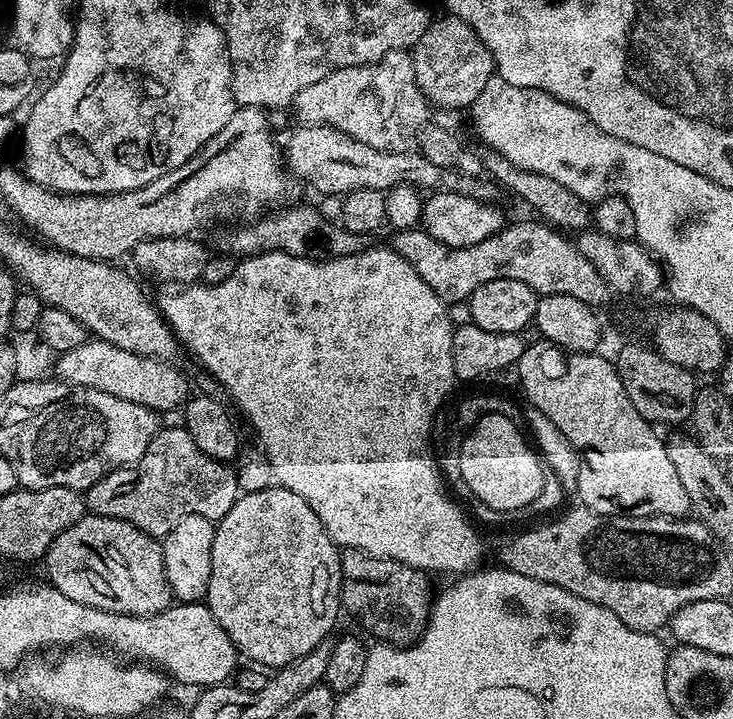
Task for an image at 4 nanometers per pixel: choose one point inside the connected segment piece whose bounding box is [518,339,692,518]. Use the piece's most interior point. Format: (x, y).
(626, 471)

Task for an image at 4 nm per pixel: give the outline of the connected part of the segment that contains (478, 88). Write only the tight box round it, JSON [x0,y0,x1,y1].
[410,14,494,109]

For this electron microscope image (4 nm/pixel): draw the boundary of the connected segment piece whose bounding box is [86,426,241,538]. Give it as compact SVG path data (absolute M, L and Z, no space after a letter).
M176 426L161 427L150 442L148 452L137 464L130 464L127 468L115 468L114 471L107 472L93 488L87 489L86 504L95 515L125 520L138 526L138 530L146 534L163 538L187 516L204 516L213 522L220 521L230 510L230 506L234 506L239 495L241 491L235 471L225 461L210 458L210 454L198 450L194 438L190 438L187 430Z

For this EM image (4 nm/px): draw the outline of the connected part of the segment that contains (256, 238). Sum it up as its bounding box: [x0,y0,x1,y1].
[227,204,362,258]

